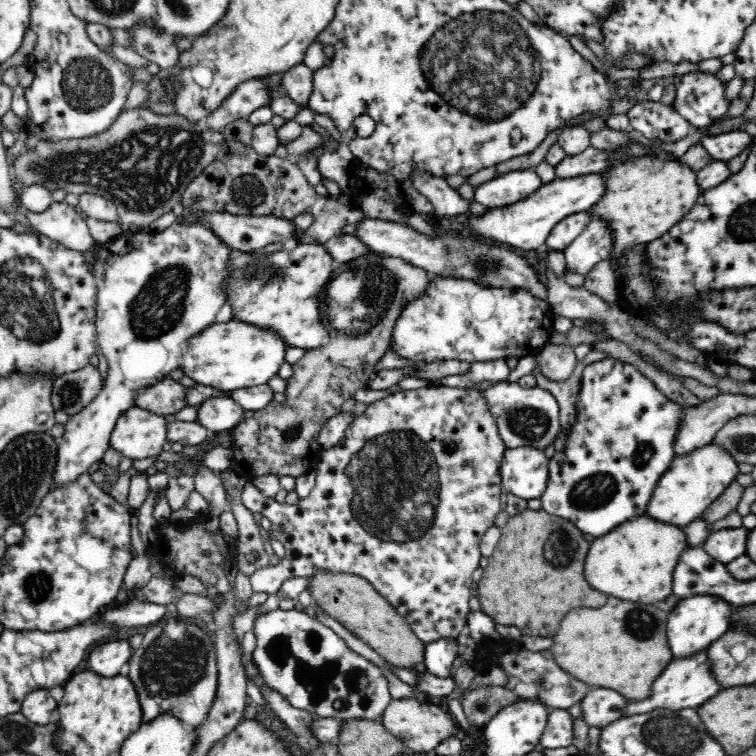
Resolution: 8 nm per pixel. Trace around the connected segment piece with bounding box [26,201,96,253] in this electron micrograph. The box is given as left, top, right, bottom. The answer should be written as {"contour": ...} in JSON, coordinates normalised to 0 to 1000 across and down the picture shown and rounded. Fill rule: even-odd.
{"contour":[[[86,266],[70,267],[56,282],[34,279],[34,284],[52,311],[62,312],[106,335],[124,332],[123,323],[127,319],[119,311],[115,295],[108,291],[104,278]]]}

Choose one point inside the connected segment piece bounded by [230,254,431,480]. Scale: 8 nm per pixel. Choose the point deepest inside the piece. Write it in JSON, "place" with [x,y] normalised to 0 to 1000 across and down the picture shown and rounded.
{"place":[479,399]}

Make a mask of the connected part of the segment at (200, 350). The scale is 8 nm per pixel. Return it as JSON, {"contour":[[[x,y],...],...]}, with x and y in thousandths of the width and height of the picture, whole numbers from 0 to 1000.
{"contour":[[[304,423],[298,429],[284,426],[259,446],[249,447],[241,484],[246,499],[258,507],[283,512],[291,517],[307,517],[352,508],[368,495],[376,481],[376,466],[382,458],[362,437]]]}

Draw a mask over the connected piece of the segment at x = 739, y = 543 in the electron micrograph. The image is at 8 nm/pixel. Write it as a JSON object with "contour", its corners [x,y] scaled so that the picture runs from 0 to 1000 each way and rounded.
{"contour":[[[983,696],[939,704],[929,724],[950,743],[962,747],[971,738],[985,733],[989,704],[991,701]]]}

